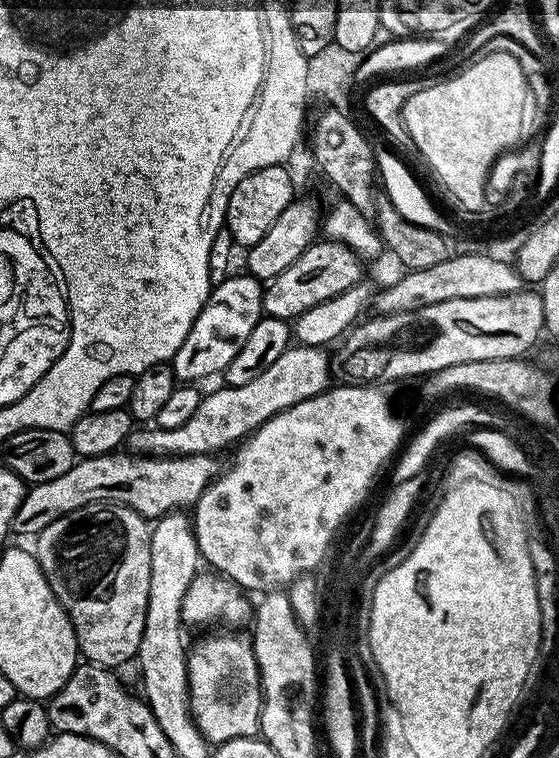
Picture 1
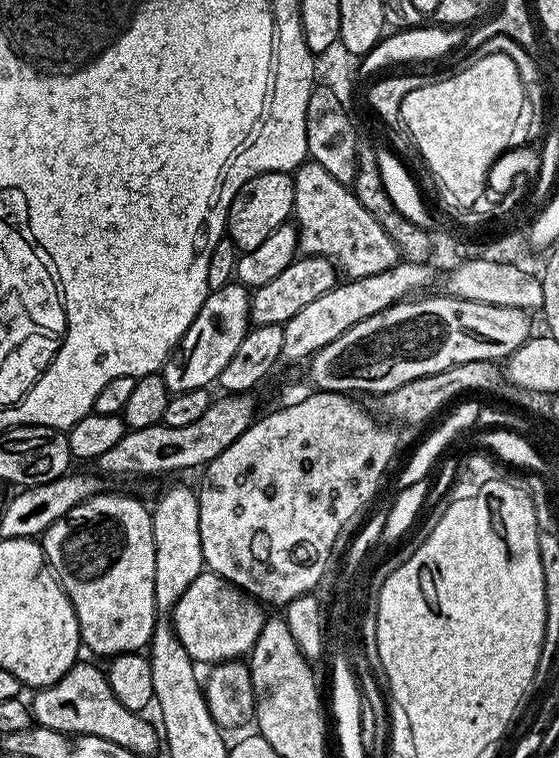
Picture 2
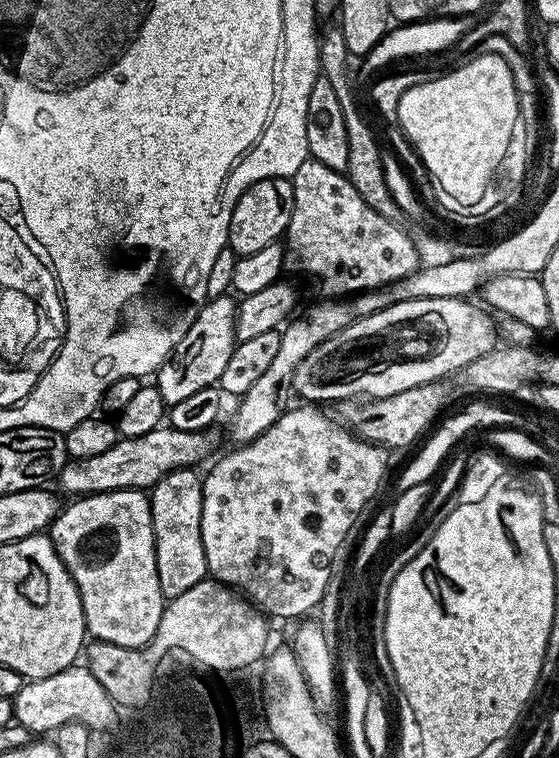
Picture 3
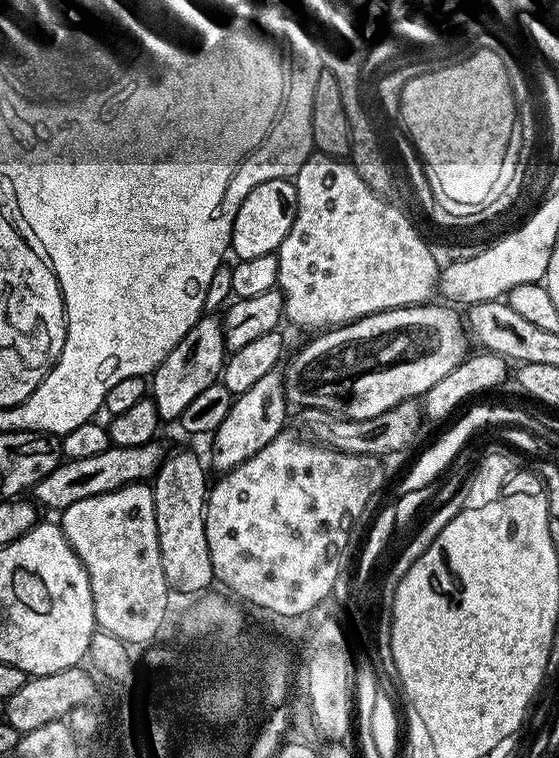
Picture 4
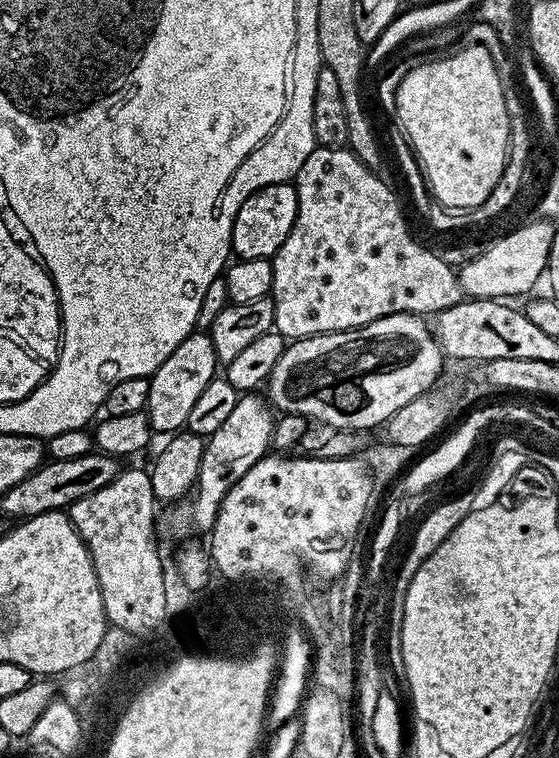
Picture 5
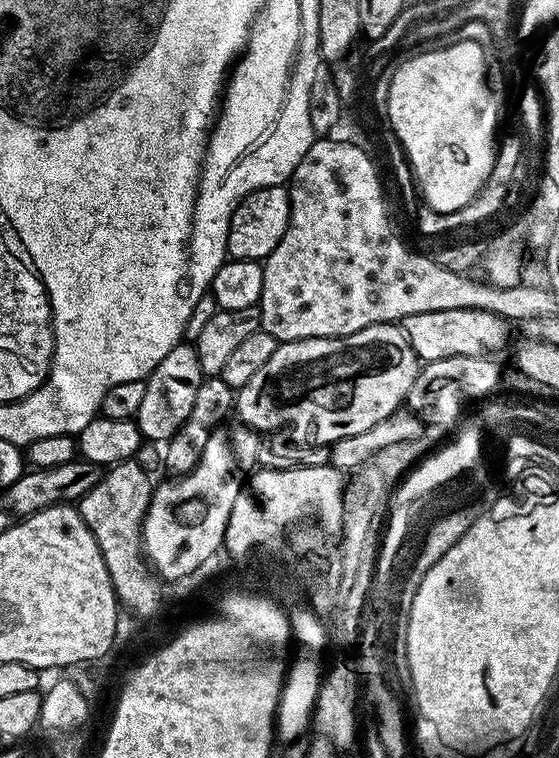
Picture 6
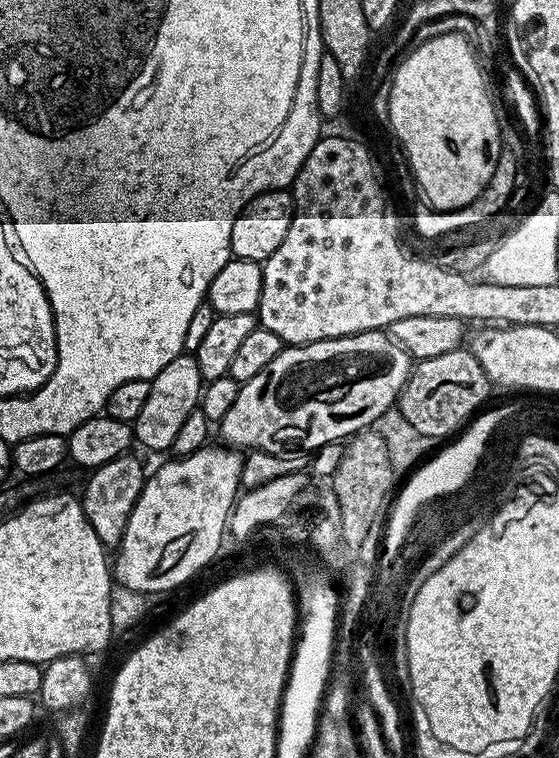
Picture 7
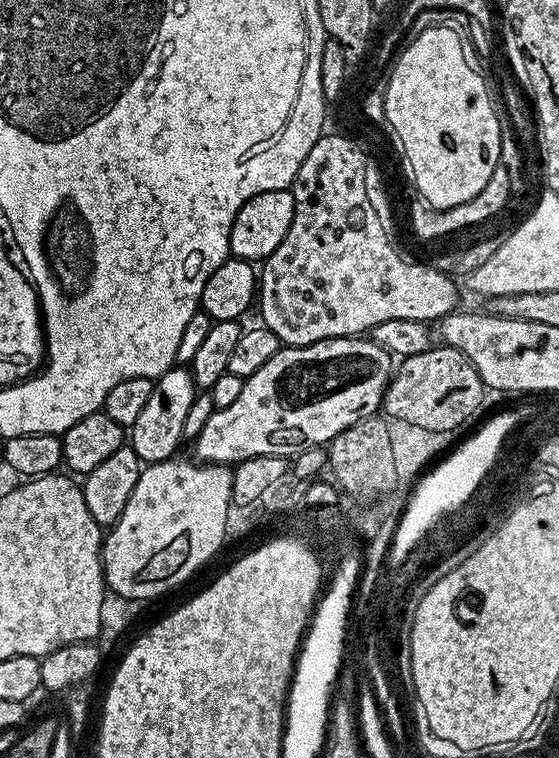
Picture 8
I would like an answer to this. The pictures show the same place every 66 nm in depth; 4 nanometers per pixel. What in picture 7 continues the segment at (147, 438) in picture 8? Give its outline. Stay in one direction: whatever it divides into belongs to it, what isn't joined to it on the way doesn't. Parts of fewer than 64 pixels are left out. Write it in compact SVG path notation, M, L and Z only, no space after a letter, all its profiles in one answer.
M181 354L170 362L155 378L150 386L150 398L142 406L142 414L134 422L134 440L137 445L149 448L152 452L168 452L174 438L178 438L178 429L190 413L197 411L202 395L202 381L195 355Z

